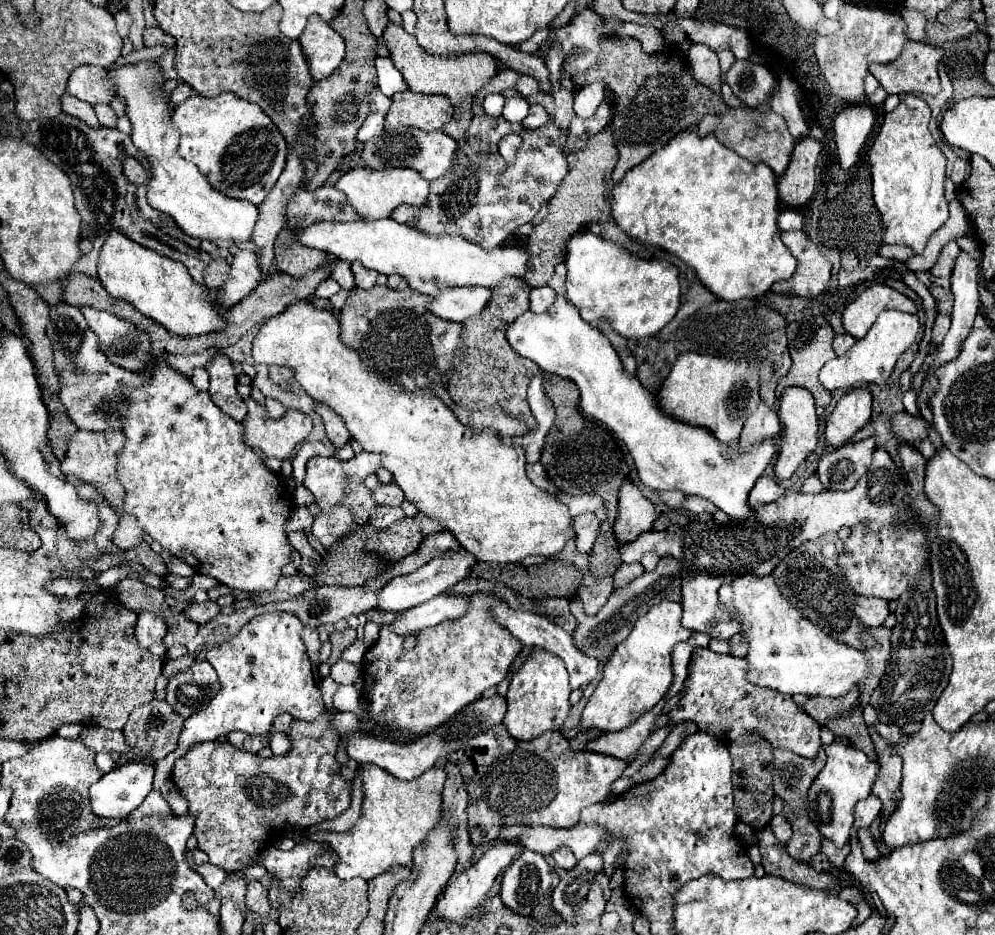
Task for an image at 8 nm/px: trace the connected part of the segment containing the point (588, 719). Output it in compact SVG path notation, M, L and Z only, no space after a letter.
M662 600L652 606L644 616L638 618L630 636L614 650L610 660L604 666L604 676L590 696L584 712L582 726L596 728L600 732L616 732L622 726L634 722L640 714L656 706L658 700L666 694L672 682L672 648L678 642L684 642L692 636L694 630L688 630L680 624L682 604L672 600Z

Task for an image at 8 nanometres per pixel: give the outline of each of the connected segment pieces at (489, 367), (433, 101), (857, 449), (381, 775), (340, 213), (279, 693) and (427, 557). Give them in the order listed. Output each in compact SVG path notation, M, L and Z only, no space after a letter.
M506 278L506 282L492 288L492 302L488 302L484 314L462 324L464 356L458 358L454 370L446 374L446 388L454 404L460 408L498 404L506 414L526 422L530 428L536 428L536 420L526 402L526 390L532 376L536 376L540 368L532 360L516 354L504 336L508 322L514 322L516 316L528 310L530 290L532 288L528 286L528 282L524 282L524 278Z
M404 90L392 96L386 126L412 126L426 132L440 130L452 118L452 104L444 96L426 96Z
M864 438L860 442L848 442L828 454L818 462L818 478L826 490L848 490L866 474L872 454L876 450L874 438Z
M370 764L364 766L362 784L364 784L364 802L362 802L362 814L350 832L314 832L316 842L326 842L334 852L338 852L340 862L336 866L336 876L342 880L350 878L364 878L370 880L378 874L384 874L392 866L412 866L412 850L426 838L426 834L438 824L440 820L440 804L442 804L442 786L446 780L446 772L442 768L432 768L424 772L416 780L398 780L390 772Z
M320 186L316 190L296 190L288 202L288 226L312 224L316 220L358 220L360 214L346 200L344 192L334 186Z
M270 612L254 616L244 628L230 640L210 648L206 660L216 668L220 676L220 692L210 700L206 708L192 714L180 732L178 746L168 758L154 762L154 782L152 790L160 790L170 778L176 758L186 754L186 750L204 740L216 740L232 730L242 730L246 734L268 734L272 722L278 714L288 712L298 720L314 720L324 712L322 692L312 674L312 662L306 654L302 642L304 624L290 612Z
M448 530L436 532L436 534L428 534L428 536L424 536L424 540L420 542L420 546L418 546L416 552L408 554L406 558L402 558L396 566L392 566L392 570L388 570L388 574L382 574L380 578L366 582L366 586L368 586L370 590L380 590L380 588L386 586L392 578L410 574L412 570L418 570L420 566L424 566L424 564L430 562L432 558L442 556L442 554L446 554L446 552L460 550L460 548L462 548L462 546L458 544L456 536L454 536L452 532L448 532Z

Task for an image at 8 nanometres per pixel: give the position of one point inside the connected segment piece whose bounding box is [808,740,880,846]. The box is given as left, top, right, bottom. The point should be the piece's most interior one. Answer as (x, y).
(848, 775)

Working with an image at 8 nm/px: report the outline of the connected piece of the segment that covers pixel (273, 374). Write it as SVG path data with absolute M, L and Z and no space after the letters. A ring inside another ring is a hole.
M270 366L270 380L274 384L286 384L290 382L294 376L294 370L292 368L286 368L286 366Z

